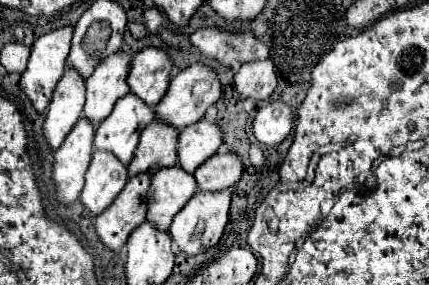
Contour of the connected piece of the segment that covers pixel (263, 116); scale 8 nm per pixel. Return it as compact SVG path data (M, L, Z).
M283 102L263 106L253 120L253 136L265 146L281 144L293 128L291 108Z

